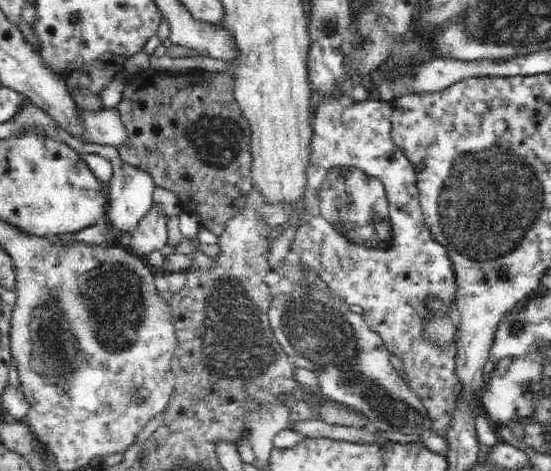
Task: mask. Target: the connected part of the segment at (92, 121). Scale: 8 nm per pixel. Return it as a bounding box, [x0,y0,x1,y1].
[75,107,127,150]

